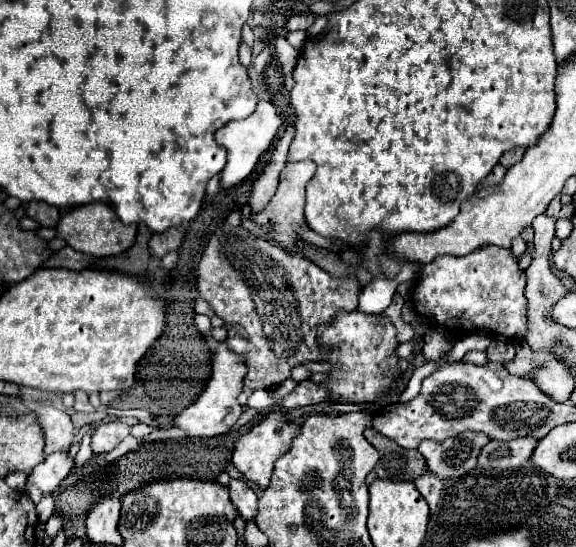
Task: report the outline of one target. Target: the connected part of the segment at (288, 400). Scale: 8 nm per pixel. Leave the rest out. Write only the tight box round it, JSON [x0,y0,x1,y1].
[278,381,328,409]

